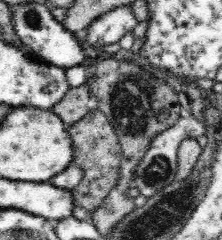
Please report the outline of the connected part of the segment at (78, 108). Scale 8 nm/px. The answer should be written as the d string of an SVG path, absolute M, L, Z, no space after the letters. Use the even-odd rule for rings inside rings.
M87 81L83 83L79 87L70 87L69 91L61 98L61 101L49 108L61 118L66 126L79 122L94 105L89 85Z

